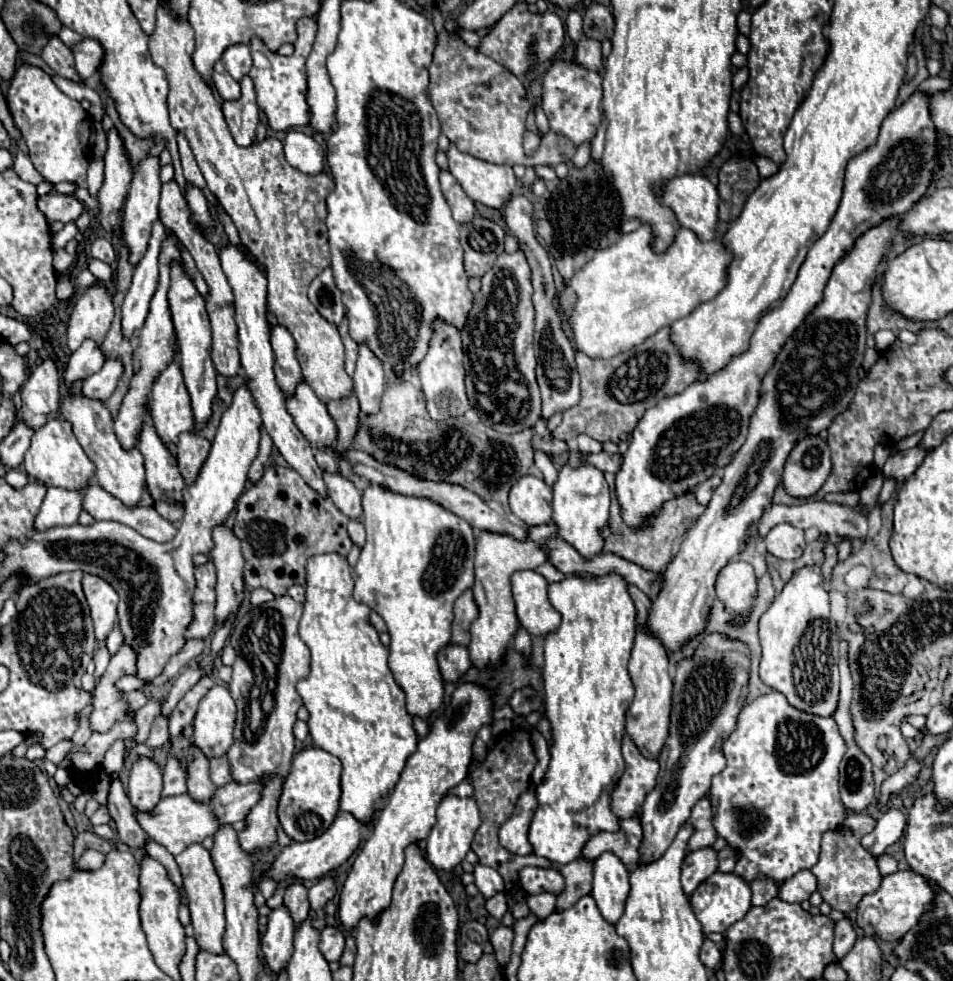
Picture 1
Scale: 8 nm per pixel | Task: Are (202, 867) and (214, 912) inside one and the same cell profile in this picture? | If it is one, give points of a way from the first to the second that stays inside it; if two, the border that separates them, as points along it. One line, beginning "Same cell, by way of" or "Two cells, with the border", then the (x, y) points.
Same cell, by way of (209, 884), (209, 910)

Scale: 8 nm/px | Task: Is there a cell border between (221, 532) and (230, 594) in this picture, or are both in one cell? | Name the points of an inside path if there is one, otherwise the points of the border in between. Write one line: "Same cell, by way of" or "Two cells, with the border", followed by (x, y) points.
Same cell, by way of (232, 563), (228, 586)

